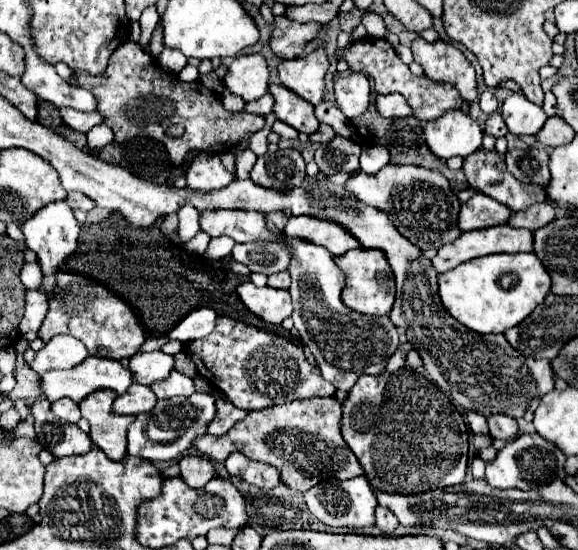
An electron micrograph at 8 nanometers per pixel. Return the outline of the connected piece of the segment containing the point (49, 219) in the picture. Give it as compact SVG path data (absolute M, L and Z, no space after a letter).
M56 201L56 203L48 203L46 207L42 207L40 211L36 211L30 219L26 219L20 225L22 233L24 233L24 243L30 251L34 251L38 255L38 263L42 269L42 293L52 299L54 297L54 287L56 287L56 271L58 267L78 249L78 235L80 235L80 225L72 213L72 209L68 207L66 201Z

